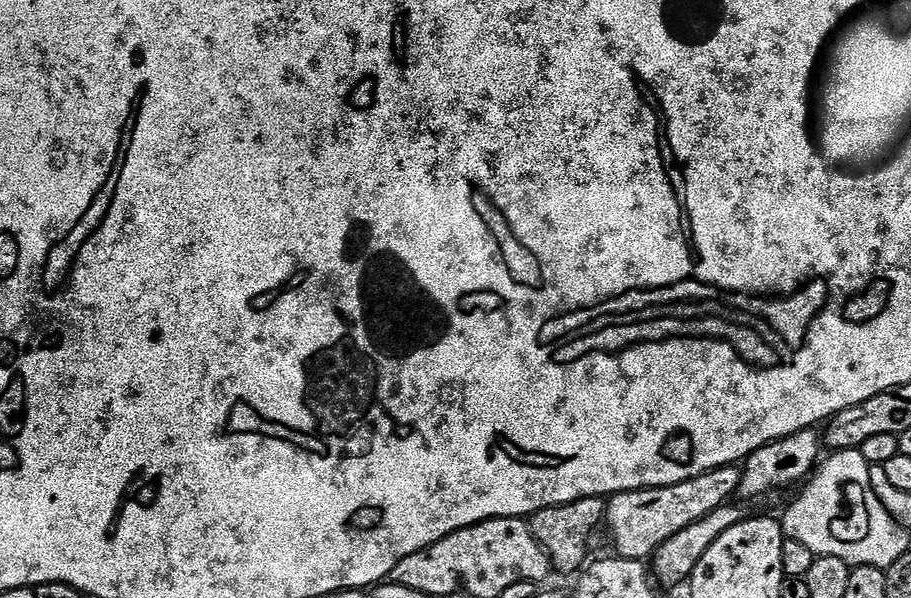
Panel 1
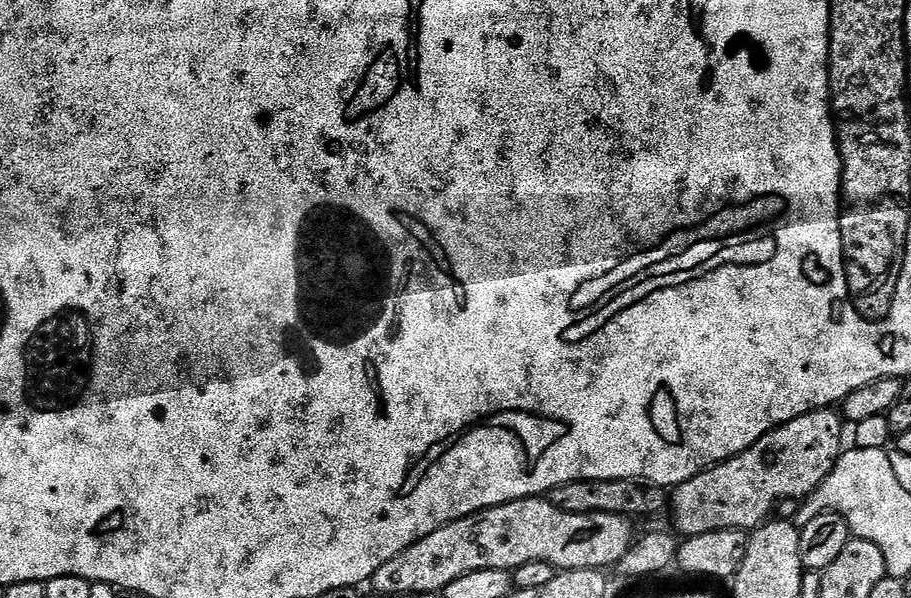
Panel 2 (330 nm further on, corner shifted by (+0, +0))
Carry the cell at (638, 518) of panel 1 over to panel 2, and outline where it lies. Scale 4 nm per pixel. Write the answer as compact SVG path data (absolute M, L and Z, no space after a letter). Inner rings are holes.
M832 408L807 412L770 430L742 454L713 464L694 478L677 484L670 496L675 531L687 538L727 528L755 530L775 513L772 511L783 500L803 501L830 475L840 459L843 427L841 413Z

